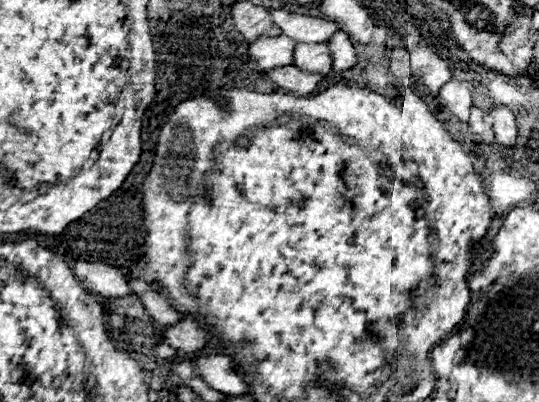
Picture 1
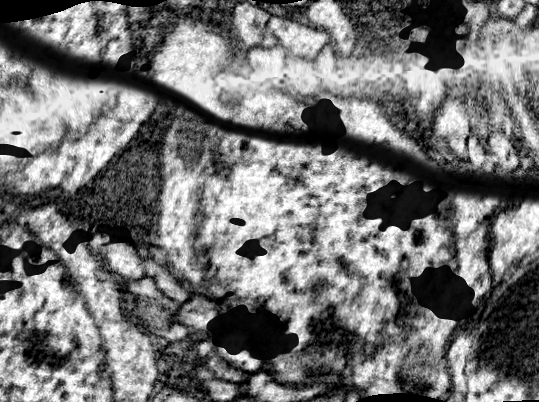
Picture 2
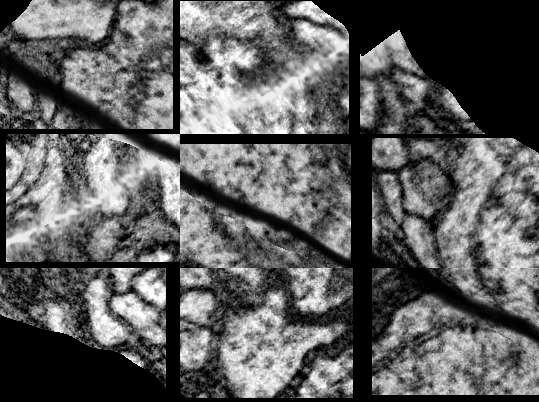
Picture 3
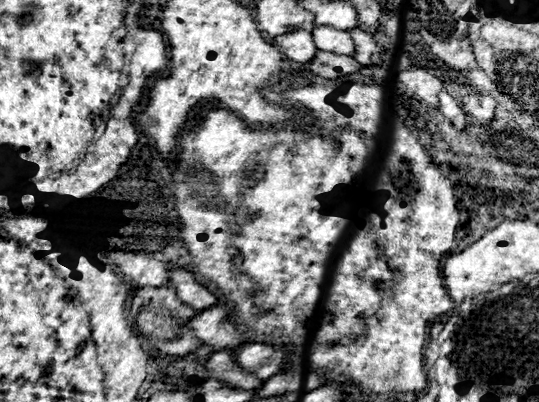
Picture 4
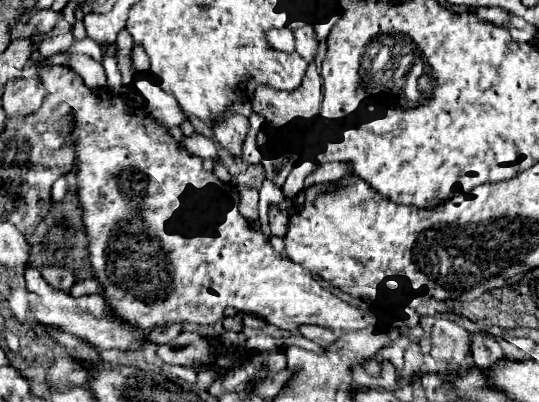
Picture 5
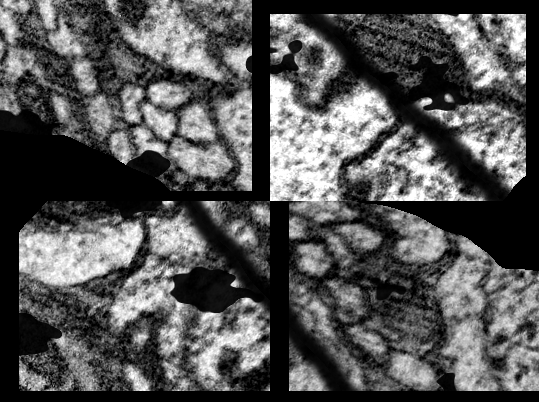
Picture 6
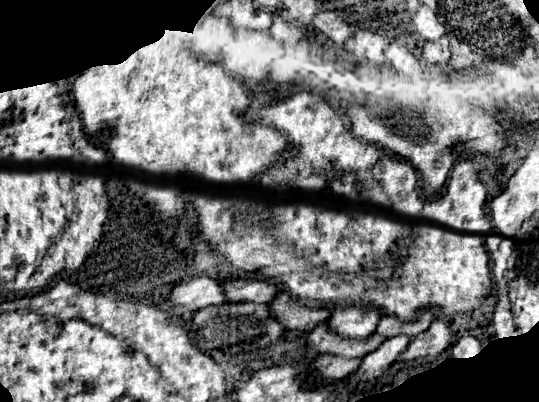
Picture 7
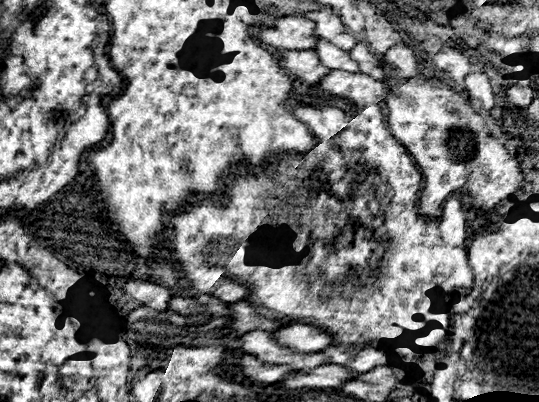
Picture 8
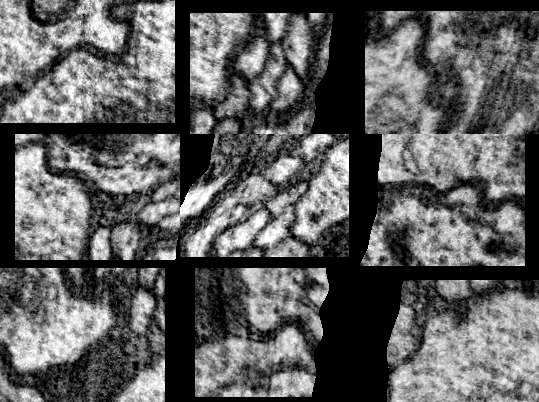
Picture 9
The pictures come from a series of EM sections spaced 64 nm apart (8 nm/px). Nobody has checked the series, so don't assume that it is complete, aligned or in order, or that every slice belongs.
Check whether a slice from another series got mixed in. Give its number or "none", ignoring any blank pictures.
5

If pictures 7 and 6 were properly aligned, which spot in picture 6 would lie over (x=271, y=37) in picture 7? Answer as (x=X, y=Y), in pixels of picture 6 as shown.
(x=139, y=114)

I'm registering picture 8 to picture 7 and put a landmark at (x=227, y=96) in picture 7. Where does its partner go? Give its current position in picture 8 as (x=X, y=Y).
(x=261, y=79)

